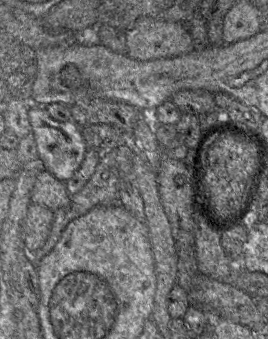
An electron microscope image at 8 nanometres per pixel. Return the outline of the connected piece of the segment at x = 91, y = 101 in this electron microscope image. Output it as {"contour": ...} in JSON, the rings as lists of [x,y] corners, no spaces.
{"contour":[[[72,64],[60,71],[60,78],[73,93],[74,103],[69,109],[72,121],[80,128],[94,124],[107,124],[127,135],[132,134],[141,110],[125,102],[99,95]]]}

